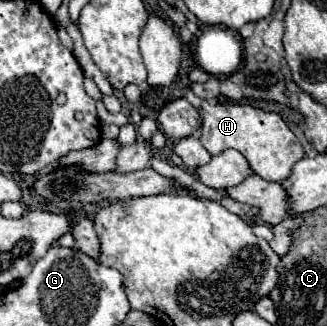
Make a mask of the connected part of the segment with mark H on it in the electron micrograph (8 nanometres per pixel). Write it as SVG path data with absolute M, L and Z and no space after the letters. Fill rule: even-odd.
M203 100L203 122L201 122L201 142L205 150L239 150L253 172L271 182L283 182L289 178L291 168L303 158L303 146L295 134L287 128L285 120L275 112L263 112L249 104L214 103Z

